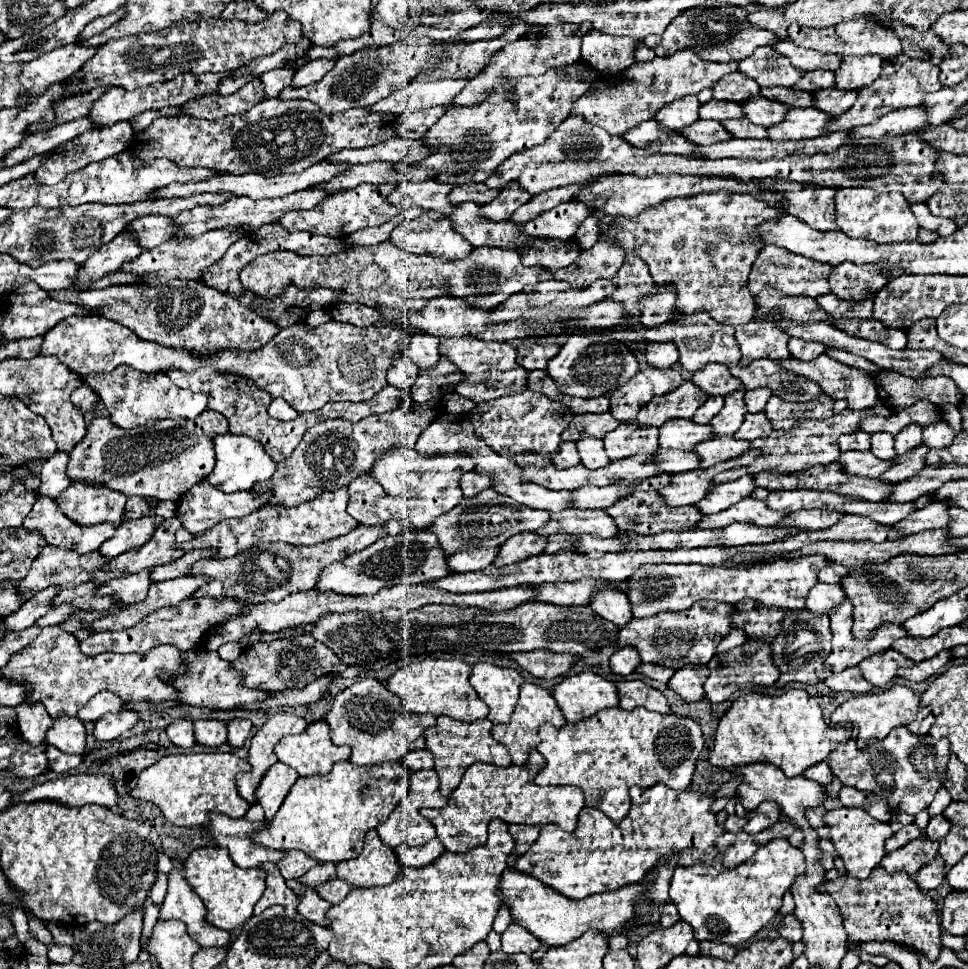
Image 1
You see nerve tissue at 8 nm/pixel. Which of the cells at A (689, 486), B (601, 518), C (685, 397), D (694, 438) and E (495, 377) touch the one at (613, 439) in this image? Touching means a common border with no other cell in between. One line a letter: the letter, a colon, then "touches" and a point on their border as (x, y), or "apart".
A: apart
B: apart
C: touches (645, 426)
D: touches (657, 439)
E: apart

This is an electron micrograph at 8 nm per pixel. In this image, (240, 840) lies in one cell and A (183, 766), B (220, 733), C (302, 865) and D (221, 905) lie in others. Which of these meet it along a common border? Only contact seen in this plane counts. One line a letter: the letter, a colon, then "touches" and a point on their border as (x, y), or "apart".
A: touches (223, 814)
B: apart
C: touches (282, 858)
D: touches (232, 859)

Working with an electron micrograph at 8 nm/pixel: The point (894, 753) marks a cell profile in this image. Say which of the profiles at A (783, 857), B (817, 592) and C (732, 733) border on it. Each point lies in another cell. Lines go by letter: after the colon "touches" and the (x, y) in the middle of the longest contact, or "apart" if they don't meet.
A: apart
B: apart
C: touches (832, 750)

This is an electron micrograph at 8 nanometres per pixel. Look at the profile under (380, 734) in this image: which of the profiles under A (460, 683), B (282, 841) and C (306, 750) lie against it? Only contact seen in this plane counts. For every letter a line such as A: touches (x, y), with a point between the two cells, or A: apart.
A: touches (403, 703)
B: touches (375, 763)
C: touches (335, 743)

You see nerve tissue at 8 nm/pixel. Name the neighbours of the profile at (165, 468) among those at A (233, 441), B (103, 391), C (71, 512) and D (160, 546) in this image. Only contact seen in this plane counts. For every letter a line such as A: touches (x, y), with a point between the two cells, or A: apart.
A: touches (214, 452)
B: touches (149, 424)
C: touches (101, 486)
D: apart

